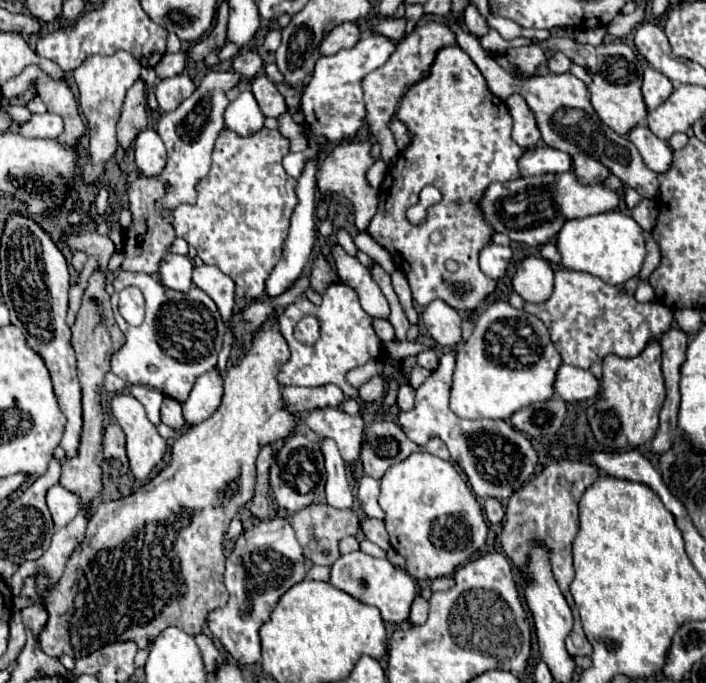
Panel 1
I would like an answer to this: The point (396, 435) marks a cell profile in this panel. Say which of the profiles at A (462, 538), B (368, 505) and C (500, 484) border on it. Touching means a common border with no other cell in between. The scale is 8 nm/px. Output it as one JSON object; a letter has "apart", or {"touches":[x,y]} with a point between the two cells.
{"A":{"touches":[399,461]},"B":{"touches":[371,476]},"C":{"touches":[407,435]}}

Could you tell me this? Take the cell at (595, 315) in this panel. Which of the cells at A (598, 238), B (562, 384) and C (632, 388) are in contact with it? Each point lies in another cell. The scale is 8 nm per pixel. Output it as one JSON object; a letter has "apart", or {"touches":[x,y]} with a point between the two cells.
{"A":{"touches":[591,274]},"B":{"touches":[575,365]},"C":{"touches":[628,357]}}

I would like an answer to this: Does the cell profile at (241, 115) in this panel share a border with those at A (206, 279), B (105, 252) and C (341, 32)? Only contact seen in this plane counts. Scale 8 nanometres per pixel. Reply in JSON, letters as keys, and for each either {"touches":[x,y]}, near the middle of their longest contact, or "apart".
{"A":"apart","B":"apart","C":"apart"}

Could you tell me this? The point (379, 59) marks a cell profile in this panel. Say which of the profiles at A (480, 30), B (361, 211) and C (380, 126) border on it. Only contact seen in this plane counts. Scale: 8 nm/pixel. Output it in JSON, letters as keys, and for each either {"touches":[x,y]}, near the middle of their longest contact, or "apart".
{"A":"apart","B":{"touches":[342,140]},"C":{"touches":[364,77]}}

